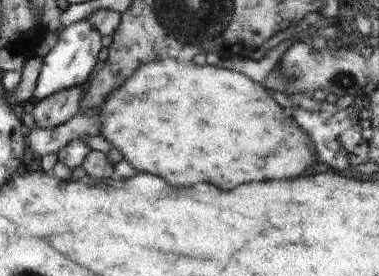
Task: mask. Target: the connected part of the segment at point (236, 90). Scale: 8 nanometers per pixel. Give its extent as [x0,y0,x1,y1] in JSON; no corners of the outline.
[99,59,314,191]

